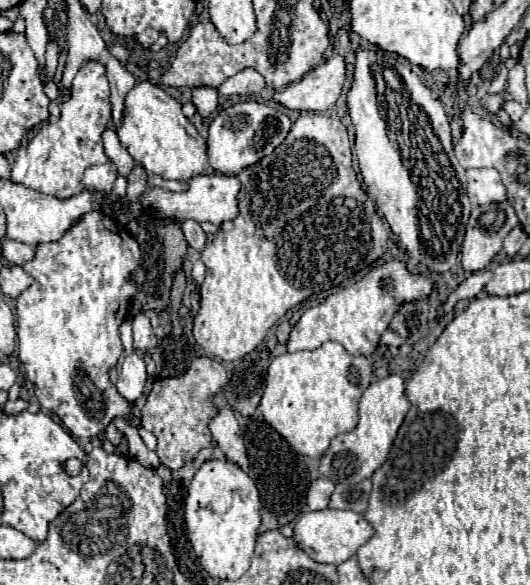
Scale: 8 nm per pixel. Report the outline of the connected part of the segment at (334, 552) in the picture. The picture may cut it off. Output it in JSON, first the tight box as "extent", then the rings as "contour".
{"extent":[293,509,375,565],"contour":[[[323,509],[323,511],[309,511],[301,515],[301,519],[295,525],[293,537],[313,561],[339,565],[349,557],[353,557],[357,549],[371,539],[373,533],[375,529],[371,527],[371,523],[367,523],[367,519],[359,513],[343,511],[343,509]]]}

